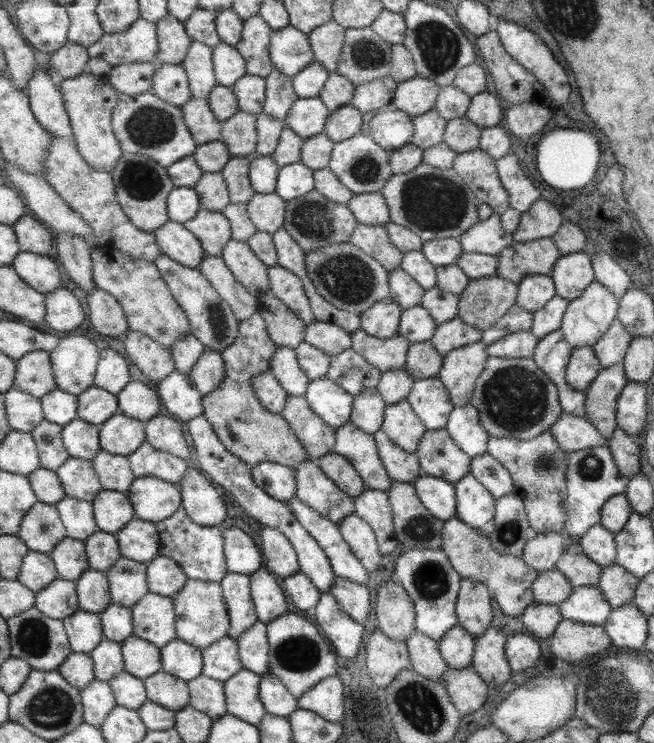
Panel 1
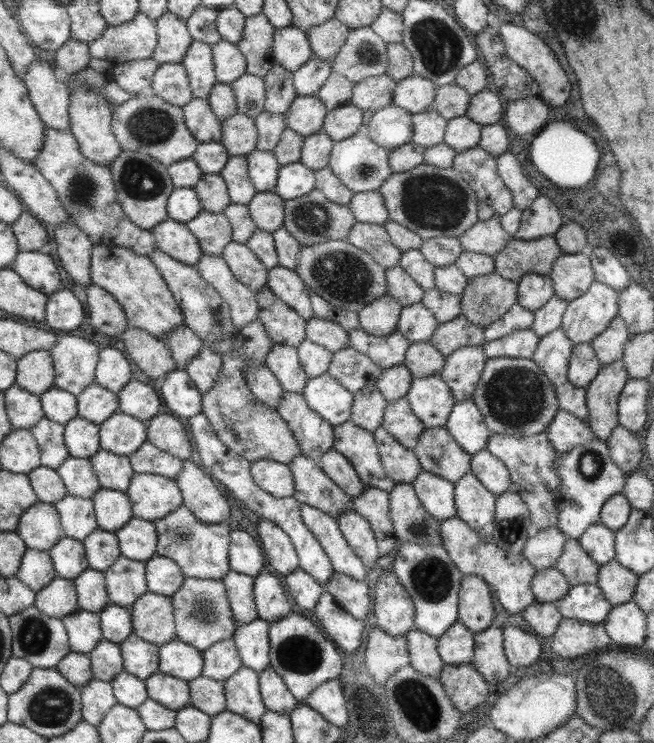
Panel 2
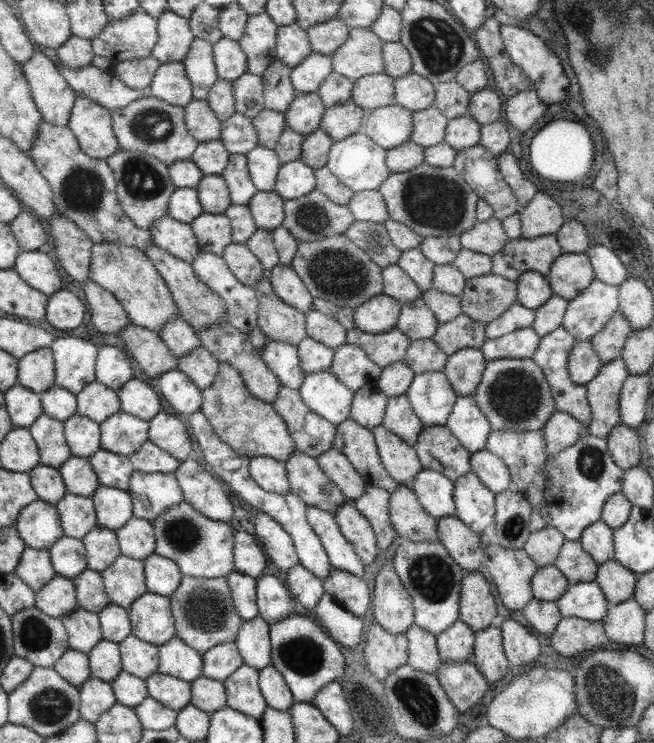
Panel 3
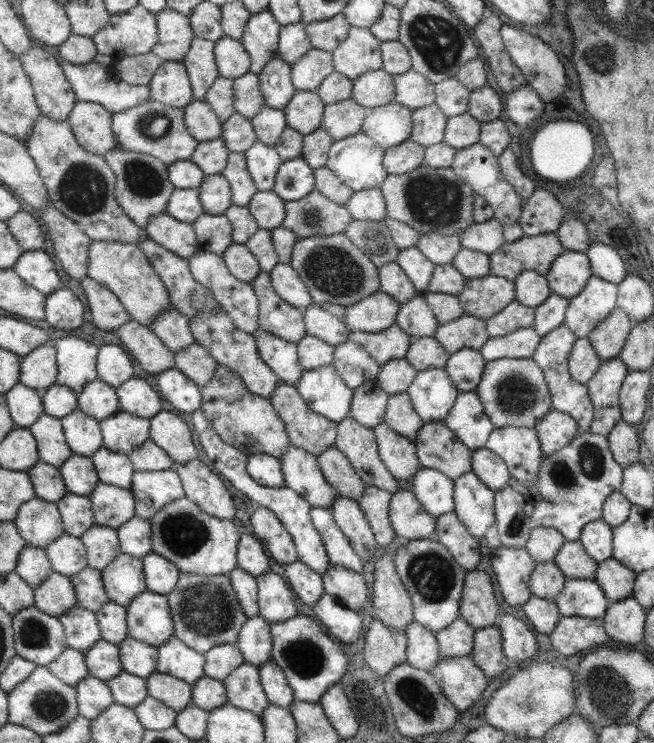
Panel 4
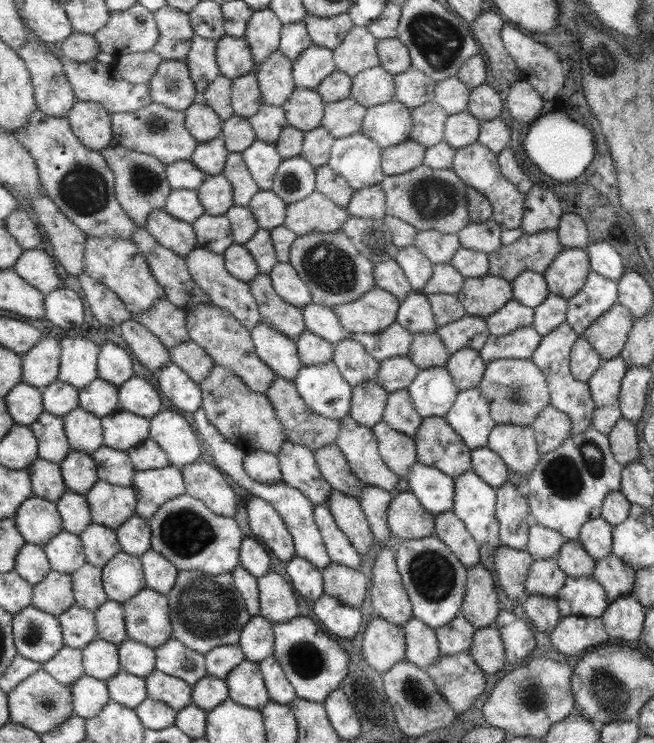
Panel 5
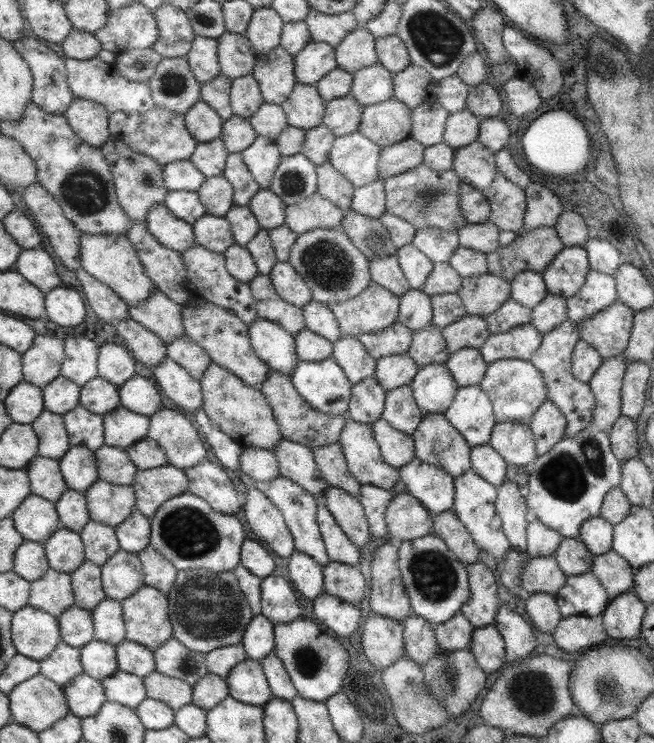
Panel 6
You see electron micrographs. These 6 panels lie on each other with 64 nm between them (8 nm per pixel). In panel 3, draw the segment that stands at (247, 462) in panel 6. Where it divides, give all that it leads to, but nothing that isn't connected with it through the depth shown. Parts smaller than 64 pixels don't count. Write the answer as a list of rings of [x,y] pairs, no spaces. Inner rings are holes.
[[[253,457],[249,464],[250,474],[264,490],[276,494],[291,492],[289,472],[284,461],[273,457]]]

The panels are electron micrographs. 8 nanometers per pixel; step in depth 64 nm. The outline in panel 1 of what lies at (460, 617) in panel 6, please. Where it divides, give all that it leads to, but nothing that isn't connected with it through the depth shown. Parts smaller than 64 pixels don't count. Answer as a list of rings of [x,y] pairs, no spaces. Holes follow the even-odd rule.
[[[457,624],[440,640],[440,652],[448,667],[464,669],[473,664],[473,635]]]

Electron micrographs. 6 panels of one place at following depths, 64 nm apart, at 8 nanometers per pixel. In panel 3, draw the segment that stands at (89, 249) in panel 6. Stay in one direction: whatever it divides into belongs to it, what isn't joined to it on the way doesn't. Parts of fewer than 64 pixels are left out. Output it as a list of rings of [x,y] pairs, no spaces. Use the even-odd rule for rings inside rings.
[[[94,243],[90,279],[113,291],[125,307],[131,322],[161,334],[161,329],[181,315],[172,291],[145,251],[123,243]]]

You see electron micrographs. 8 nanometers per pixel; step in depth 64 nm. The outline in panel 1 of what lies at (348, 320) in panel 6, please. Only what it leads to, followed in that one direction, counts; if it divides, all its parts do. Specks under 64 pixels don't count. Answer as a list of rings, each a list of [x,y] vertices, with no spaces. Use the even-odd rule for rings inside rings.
[[[393,297],[379,301],[361,314],[361,329],[377,338],[391,338],[400,334],[404,307]]]

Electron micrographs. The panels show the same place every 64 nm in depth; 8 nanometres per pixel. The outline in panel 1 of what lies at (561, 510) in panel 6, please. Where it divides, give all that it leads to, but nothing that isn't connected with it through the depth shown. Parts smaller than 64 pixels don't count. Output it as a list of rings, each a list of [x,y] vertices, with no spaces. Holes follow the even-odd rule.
[[[605,444],[567,453],[565,459],[565,534],[577,540],[590,526],[600,521],[601,506],[610,498],[624,493],[628,478],[622,477],[612,460],[611,453]]]

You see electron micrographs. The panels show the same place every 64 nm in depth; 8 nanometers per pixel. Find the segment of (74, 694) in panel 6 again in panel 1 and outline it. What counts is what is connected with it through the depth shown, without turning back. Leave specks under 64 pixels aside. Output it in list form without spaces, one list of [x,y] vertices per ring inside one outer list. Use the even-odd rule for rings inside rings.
[[[95,680],[81,691],[85,722],[103,727],[105,719],[118,705],[110,682]]]

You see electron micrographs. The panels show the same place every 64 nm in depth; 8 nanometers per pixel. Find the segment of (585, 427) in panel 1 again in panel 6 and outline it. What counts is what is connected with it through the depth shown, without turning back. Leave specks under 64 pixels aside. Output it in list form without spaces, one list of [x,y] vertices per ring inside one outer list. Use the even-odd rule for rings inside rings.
[[[548,399],[537,407],[527,423],[535,438],[536,457],[545,454],[565,436],[565,420],[557,406]]]

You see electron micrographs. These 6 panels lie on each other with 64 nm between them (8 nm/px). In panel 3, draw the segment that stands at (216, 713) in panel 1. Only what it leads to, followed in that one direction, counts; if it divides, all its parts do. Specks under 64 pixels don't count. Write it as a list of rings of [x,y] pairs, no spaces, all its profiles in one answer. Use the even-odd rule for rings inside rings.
[[[205,676],[199,677],[192,682],[191,704],[208,711],[210,715],[224,709],[228,705],[228,690],[225,682]]]

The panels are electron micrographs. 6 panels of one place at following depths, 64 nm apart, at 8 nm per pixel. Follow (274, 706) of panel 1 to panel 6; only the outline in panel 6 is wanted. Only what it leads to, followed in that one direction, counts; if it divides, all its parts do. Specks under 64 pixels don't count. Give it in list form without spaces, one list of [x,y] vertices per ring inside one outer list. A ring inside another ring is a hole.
[[[271,654],[261,660],[265,674],[272,686],[272,694],[275,697],[292,701],[298,694],[297,687],[285,668],[284,659],[277,654]]]

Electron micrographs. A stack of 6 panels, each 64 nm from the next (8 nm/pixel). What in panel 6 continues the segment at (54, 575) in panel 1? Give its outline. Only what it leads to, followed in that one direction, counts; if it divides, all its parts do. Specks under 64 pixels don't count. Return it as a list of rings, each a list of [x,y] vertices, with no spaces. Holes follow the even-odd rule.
[[[24,539],[16,552],[14,571],[20,574],[21,578],[33,582],[43,578],[49,569],[50,562],[45,546],[40,542]]]

